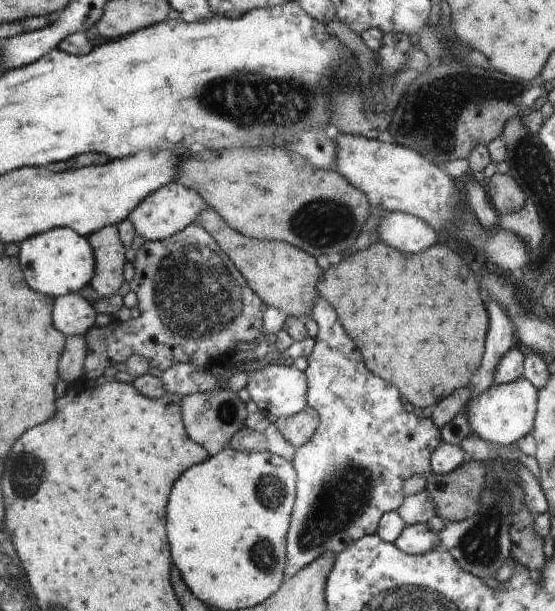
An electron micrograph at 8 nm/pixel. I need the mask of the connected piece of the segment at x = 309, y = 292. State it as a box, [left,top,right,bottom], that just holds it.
[198,207,320,318]

